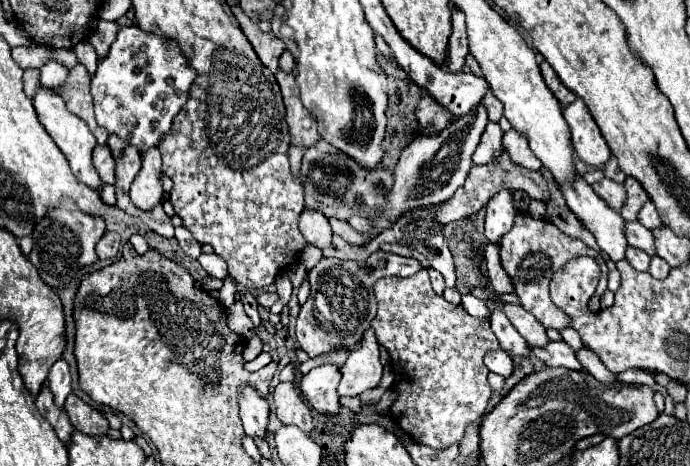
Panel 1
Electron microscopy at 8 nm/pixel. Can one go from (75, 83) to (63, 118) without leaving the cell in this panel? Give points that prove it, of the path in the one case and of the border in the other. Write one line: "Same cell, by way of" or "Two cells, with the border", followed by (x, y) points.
Two cells, with the border (52, 90), (53, 93), (58, 93), (64, 99), (70, 112), (73, 112), (78, 118), (86, 122), (90, 132), (96, 137), (97, 145)

